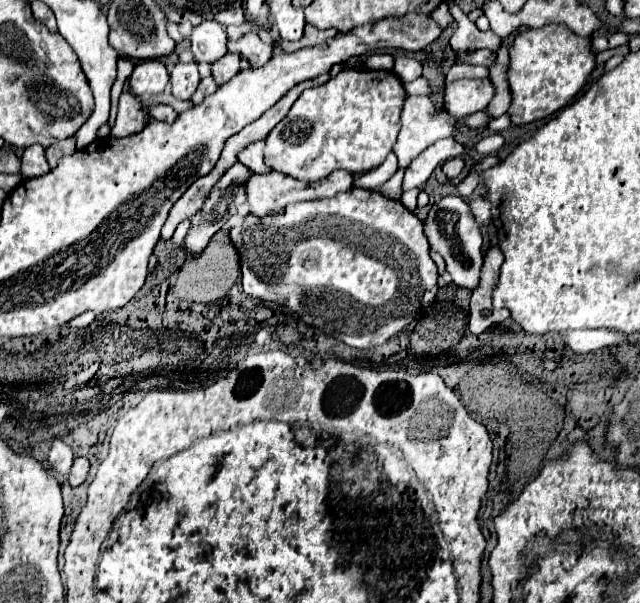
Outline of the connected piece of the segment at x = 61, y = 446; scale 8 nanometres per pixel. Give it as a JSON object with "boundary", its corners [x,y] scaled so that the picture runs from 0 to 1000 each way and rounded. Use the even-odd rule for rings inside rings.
{"boundary":[[[88,726],[81,736],[78,736],[78,750],[75,750],[75,766],[78,766],[78,776],[91,786],[91,789],[103,789],[113,776],[113,763],[116,763],[116,750],[113,743],[97,730],[97,726]]]}

